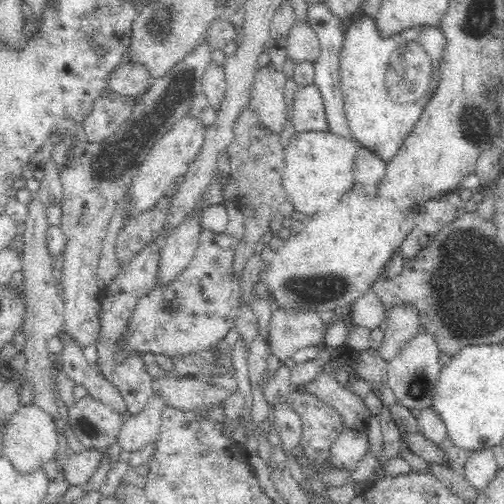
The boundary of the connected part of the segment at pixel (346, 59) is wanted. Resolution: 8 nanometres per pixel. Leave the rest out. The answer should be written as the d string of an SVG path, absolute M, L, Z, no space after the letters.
M359 12L357 15L352 17L352 23L344 26L344 36L342 38L342 46L340 48L340 59L339 59L339 79L341 82L341 93L344 110L344 115L346 118L346 123L348 123L349 134L354 137L365 150L370 150L376 153L383 161L387 161L392 158L396 151L400 148L402 141L408 131L414 126L414 122L418 120L420 116L420 110L423 106L426 106L426 99L430 96L431 90L435 85L434 68L437 68L437 64L442 54L442 50L446 44L442 33L438 27L433 26L411 26L410 28L402 30L397 34L392 35L382 35L380 27L378 27L377 16L372 16L372 14L364 14Z

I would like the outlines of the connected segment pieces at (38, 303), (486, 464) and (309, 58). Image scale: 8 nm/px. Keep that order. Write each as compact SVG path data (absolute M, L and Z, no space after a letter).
M32 200L27 205L27 219L25 220L25 231L22 237L19 239L22 243L24 257L23 257L23 285L26 289L26 304L27 312L23 324L23 332L26 336L26 342L24 345L24 353L26 354L27 362L24 370L26 380L34 383L34 389L36 389L36 398L34 398L34 404L46 409L46 412L52 415L52 418L56 418L56 399L54 399L54 393L50 382L50 372L52 369L51 362L49 360L49 351L47 349L47 340L58 336L61 332L63 325L63 298L62 295L56 291L56 279L52 275L52 266L50 255L48 255L47 249L47 232L48 232L48 220L46 219L46 208L42 208L37 200Z
M484 447L473 450L462 471L465 478L480 492L486 489L499 470L493 450L490 447Z
M296 18L294 24L289 27L285 52L287 60L293 62L294 65L301 62L315 64L321 58L319 37L306 20Z

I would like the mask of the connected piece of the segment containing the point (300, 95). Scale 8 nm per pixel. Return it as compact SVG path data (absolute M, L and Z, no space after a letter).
M318 83L299 87L295 91L293 125L296 132L330 128L325 110L324 95Z

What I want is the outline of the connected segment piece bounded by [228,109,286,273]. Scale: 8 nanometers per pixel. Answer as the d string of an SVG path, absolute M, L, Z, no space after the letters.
M244 110L240 118L238 118L237 124L233 130L233 139L228 146L228 153L230 156L230 171L229 175L234 178L234 182L238 184L239 195L238 208L243 214L243 226L245 227L245 234L240 240L237 248L237 256L235 258L234 269L240 270L244 268L247 260L254 255L253 246L260 240L265 232L270 230L270 222L274 218L275 213L278 211L281 203L286 199L286 187L284 186L283 168L285 167L285 149L282 143L279 142L278 135L265 134L258 129L258 123L254 119L254 113L250 113L250 110Z

